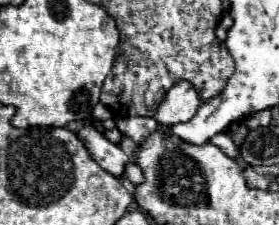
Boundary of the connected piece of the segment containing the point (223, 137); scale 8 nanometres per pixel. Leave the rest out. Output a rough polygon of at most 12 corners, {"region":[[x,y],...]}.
{"region":[[218,133],[210,139],[232,159],[238,155],[238,147],[226,133]]}

